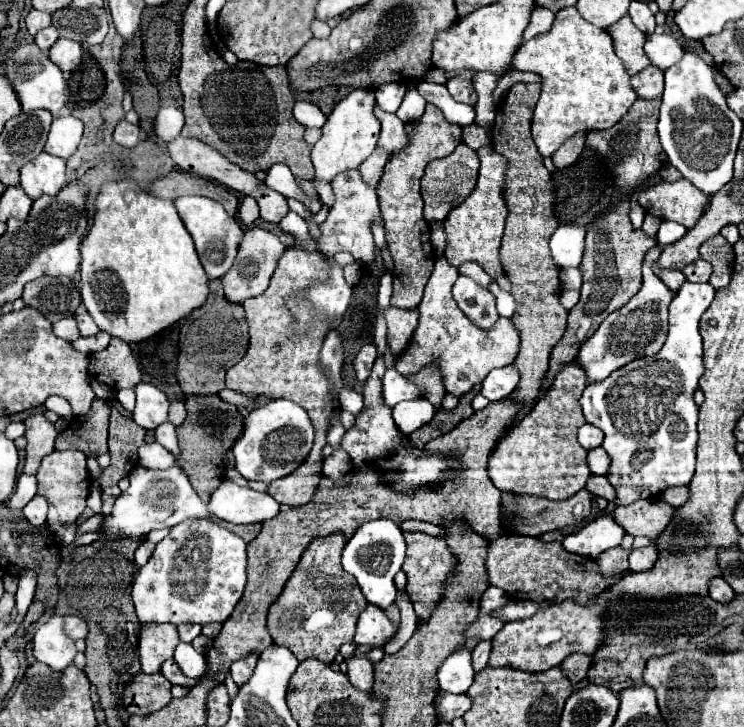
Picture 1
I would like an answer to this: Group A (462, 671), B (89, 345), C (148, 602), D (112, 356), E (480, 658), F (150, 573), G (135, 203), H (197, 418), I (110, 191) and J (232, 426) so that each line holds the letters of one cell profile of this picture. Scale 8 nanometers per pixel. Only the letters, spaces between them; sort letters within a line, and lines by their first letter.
A
B
C F
D
E
G I
H J

